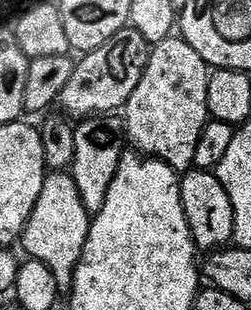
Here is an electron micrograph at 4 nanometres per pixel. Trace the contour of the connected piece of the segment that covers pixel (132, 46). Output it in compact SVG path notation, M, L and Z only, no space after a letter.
M127 28L116 32L116 36L100 44L100 48L83 53L77 59L72 80L68 80L64 92L60 92L58 97L57 105L63 110L61 113L67 119L81 120L110 116L113 110L121 111L128 104L132 92L136 92L136 84L140 84L144 68L148 68L151 49L152 43L144 40L140 32Z

